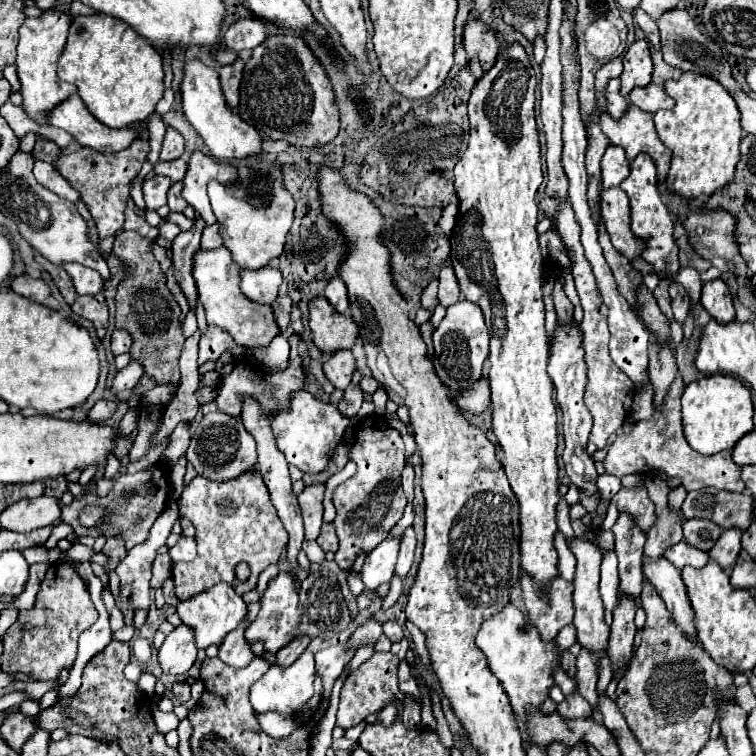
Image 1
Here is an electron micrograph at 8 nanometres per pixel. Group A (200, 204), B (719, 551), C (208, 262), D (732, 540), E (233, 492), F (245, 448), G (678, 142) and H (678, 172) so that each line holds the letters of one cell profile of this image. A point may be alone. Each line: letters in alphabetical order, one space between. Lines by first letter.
A
B D
C
E
F
G H

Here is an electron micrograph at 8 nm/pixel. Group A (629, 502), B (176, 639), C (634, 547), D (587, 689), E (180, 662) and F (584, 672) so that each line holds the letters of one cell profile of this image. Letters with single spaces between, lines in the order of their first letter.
A
B E
C
D F

